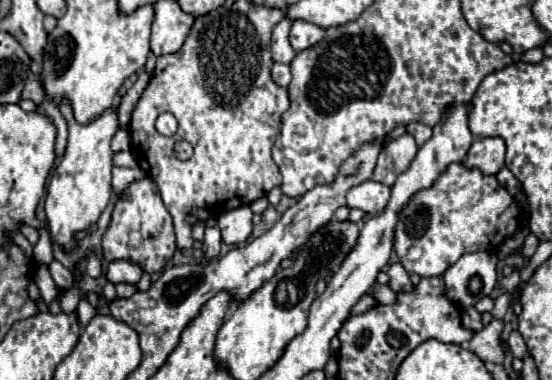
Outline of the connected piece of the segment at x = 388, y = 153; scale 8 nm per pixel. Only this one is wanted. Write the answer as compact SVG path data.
M404 133L398 139L392 139L380 151L372 179L392 187L396 177L410 167L412 159L416 157L416 151L418 151L418 145L416 145L414 137L410 137L410 133Z

